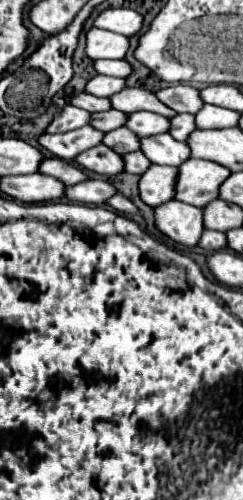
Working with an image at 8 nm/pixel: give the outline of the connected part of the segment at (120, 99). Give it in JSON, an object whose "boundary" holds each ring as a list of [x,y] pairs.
{"boundary":[[[123,88],[121,92],[109,96],[109,102],[111,102],[111,108],[121,110],[125,114],[137,112],[137,110],[149,110],[149,112],[161,114],[165,118],[171,118],[177,114],[171,108],[167,108],[165,104],[161,104],[157,100],[157,96],[145,88]]]}

